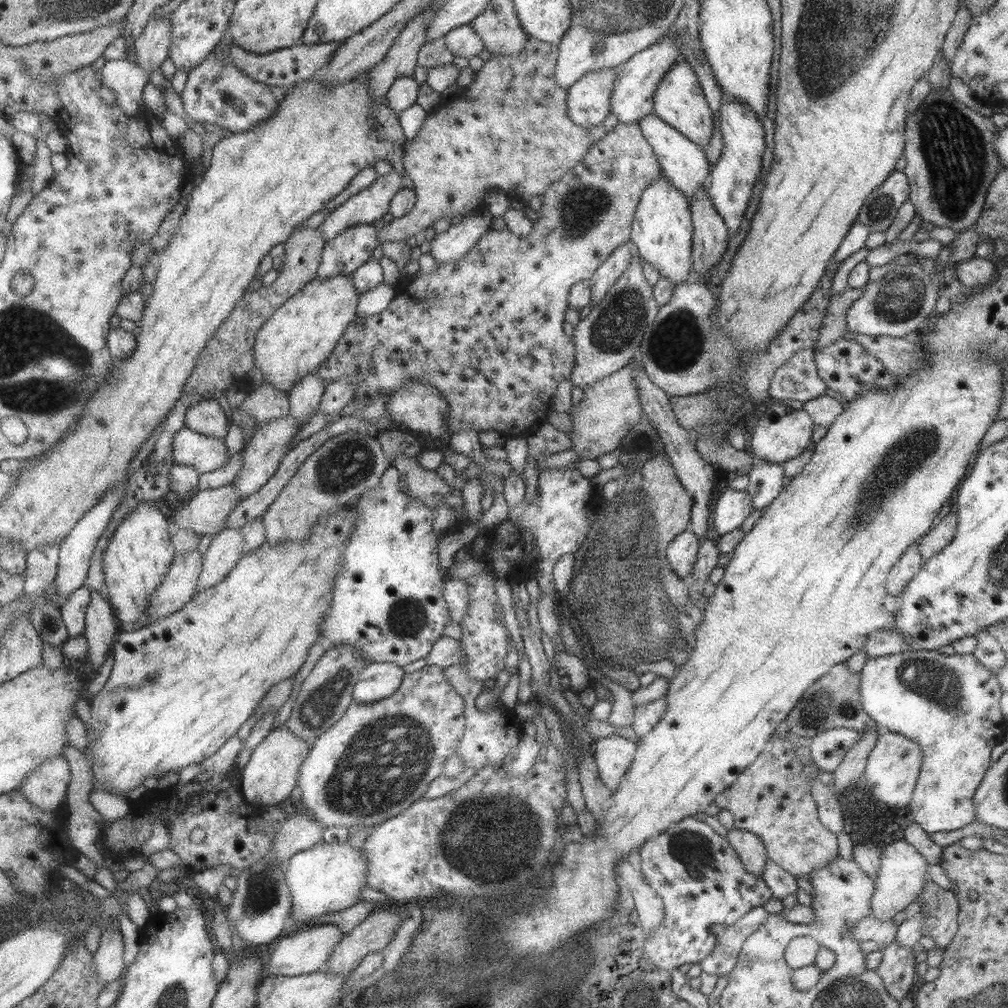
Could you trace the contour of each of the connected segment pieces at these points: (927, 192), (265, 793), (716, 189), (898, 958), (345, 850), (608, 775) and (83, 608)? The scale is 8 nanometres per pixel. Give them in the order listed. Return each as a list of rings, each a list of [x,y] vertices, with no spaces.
[[[944,88],[930,90],[917,111],[907,116],[903,172],[910,186],[908,200],[914,206],[914,214],[935,227],[961,231],[969,228],[980,215],[984,196],[999,170],[992,151],[996,126],[988,115],[969,109]]]
[[[287,722],[273,728],[270,735],[252,752],[248,763],[241,770],[241,790],[245,798],[259,806],[278,805],[287,800],[298,787],[301,769],[312,745],[313,743],[291,732]]]
[[[724,93],[718,122],[718,128],[723,136],[723,151],[717,161],[710,165],[706,191],[713,208],[724,222],[729,238],[740,229],[741,219],[751,198],[754,179],[762,171],[760,166],[765,139],[758,116],[745,103],[741,103],[740,100],[731,100]]]
[[[892,941],[881,948],[882,959],[875,972],[891,998],[900,1001],[907,996],[915,980],[915,956],[910,946]]]
[[[348,841],[317,843],[310,850],[297,854],[287,868],[289,886],[293,891],[292,919],[296,925],[319,923],[325,915],[355,906],[361,892],[369,888],[369,864],[362,848],[353,848]]]
[[[618,735],[598,738],[591,744],[599,778],[605,788],[615,791],[623,775],[630,769],[637,747],[636,743]]]
[[[89,586],[75,590],[66,603],[61,604],[61,616],[67,626],[67,634],[75,638],[86,631],[86,614],[91,602],[92,590]]]

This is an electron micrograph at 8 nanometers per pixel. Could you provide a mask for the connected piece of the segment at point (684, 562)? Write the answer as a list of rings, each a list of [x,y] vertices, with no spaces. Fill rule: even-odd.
[[[688,530],[676,534],[667,545],[666,559],[679,578],[687,581],[693,570],[699,547],[698,538]]]

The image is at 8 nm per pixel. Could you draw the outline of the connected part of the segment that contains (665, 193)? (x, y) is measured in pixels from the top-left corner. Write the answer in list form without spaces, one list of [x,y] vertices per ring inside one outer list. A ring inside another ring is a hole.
[[[660,176],[643,189],[630,226],[628,238],[635,244],[636,254],[672,286],[679,286],[690,276],[693,241],[690,216],[690,203],[686,197]]]

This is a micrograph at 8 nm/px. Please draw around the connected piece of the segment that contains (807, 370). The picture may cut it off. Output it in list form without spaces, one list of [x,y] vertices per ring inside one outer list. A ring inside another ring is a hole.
[[[815,349],[799,350],[775,371],[768,391],[774,402],[788,398],[804,403],[825,393],[826,386],[814,365]]]

